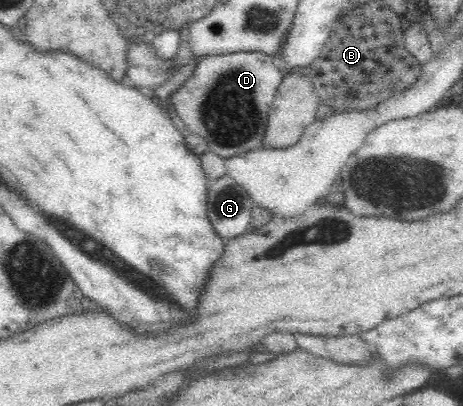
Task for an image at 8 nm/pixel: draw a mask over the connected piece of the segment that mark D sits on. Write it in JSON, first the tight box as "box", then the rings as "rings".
{"box":[170,51,283,158],"rings":[[[245,51],[237,52],[225,55],[214,56],[195,56],[196,67],[193,69],[192,75],[185,81],[185,84],[179,87],[179,89],[170,95],[170,102],[173,105],[173,109],[177,112],[177,115],[183,120],[188,132],[203,137],[207,142],[208,151],[220,155],[221,158],[231,158],[244,152],[249,152],[255,149],[261,148],[263,136],[265,136],[267,130],[267,122],[269,110],[272,103],[275,101],[275,95],[277,93],[279,84],[283,79],[283,72],[278,68],[277,63],[274,61],[274,57],[261,52]]]}

